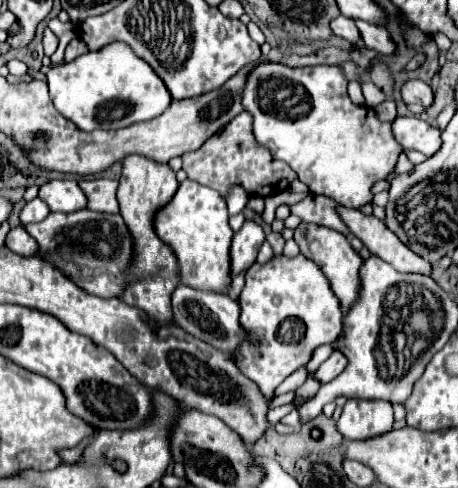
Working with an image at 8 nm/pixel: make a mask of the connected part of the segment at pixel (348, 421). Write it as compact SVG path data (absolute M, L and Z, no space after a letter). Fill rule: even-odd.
M348 400L338 420L338 432L348 440L366 440L388 432L392 422L388 400Z

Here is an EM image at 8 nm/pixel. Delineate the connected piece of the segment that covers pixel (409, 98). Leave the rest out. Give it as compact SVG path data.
M408 80L402 86L402 100L406 104L422 104L424 108L430 108L434 104L434 92L422 80Z

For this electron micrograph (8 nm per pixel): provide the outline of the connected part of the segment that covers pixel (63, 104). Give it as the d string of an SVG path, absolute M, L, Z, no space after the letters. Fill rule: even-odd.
M124 42L106 44L104 48L86 52L72 62L42 66L42 72L48 80L50 98L56 110L84 132L98 128L118 130L136 122L152 120L174 102L152 66L140 60Z

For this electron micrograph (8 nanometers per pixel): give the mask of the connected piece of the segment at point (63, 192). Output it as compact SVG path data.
M50 180L48 184L40 186L38 194L52 212L74 212L86 208L84 192L80 192L80 186L76 180Z

